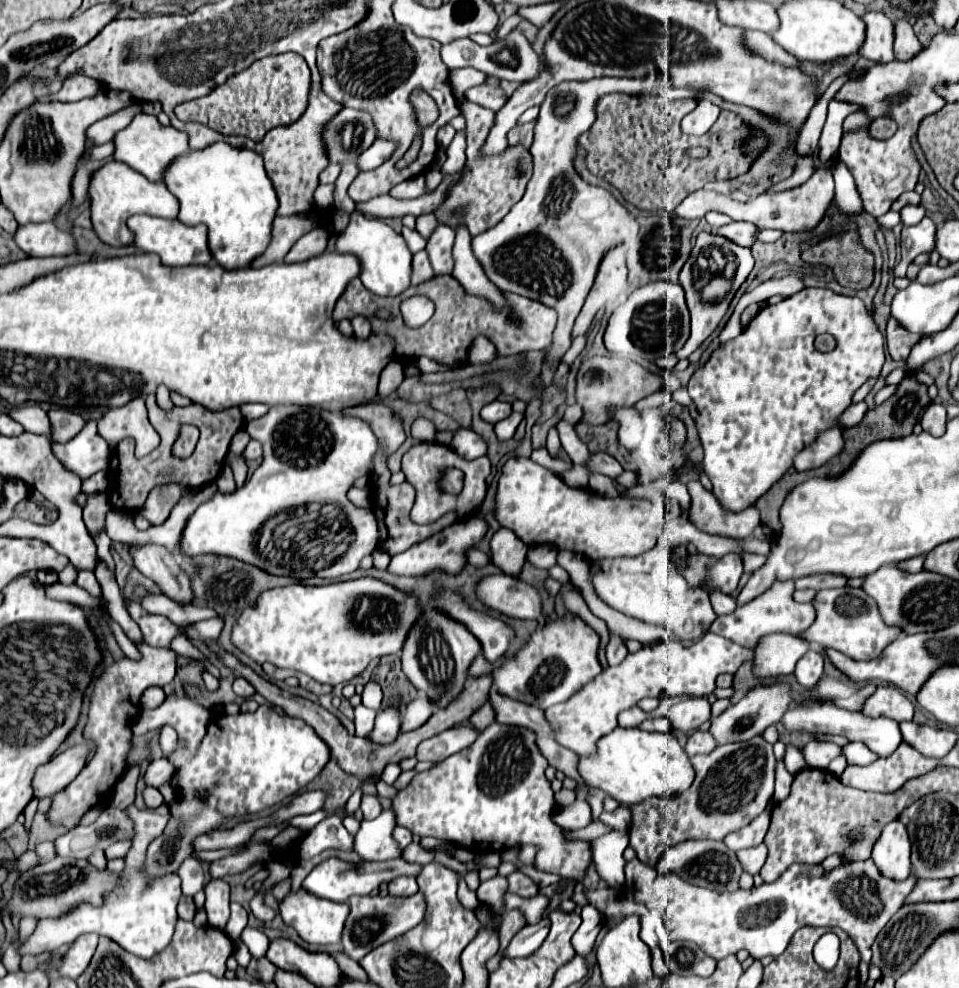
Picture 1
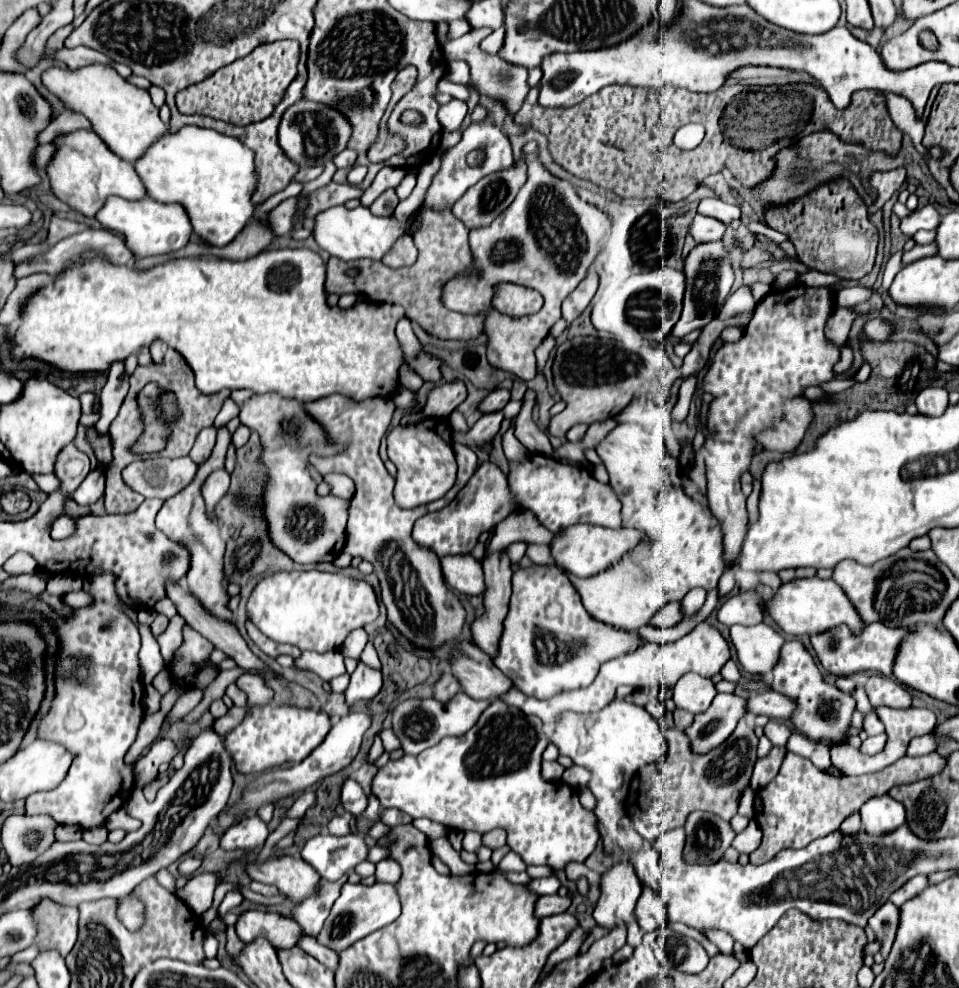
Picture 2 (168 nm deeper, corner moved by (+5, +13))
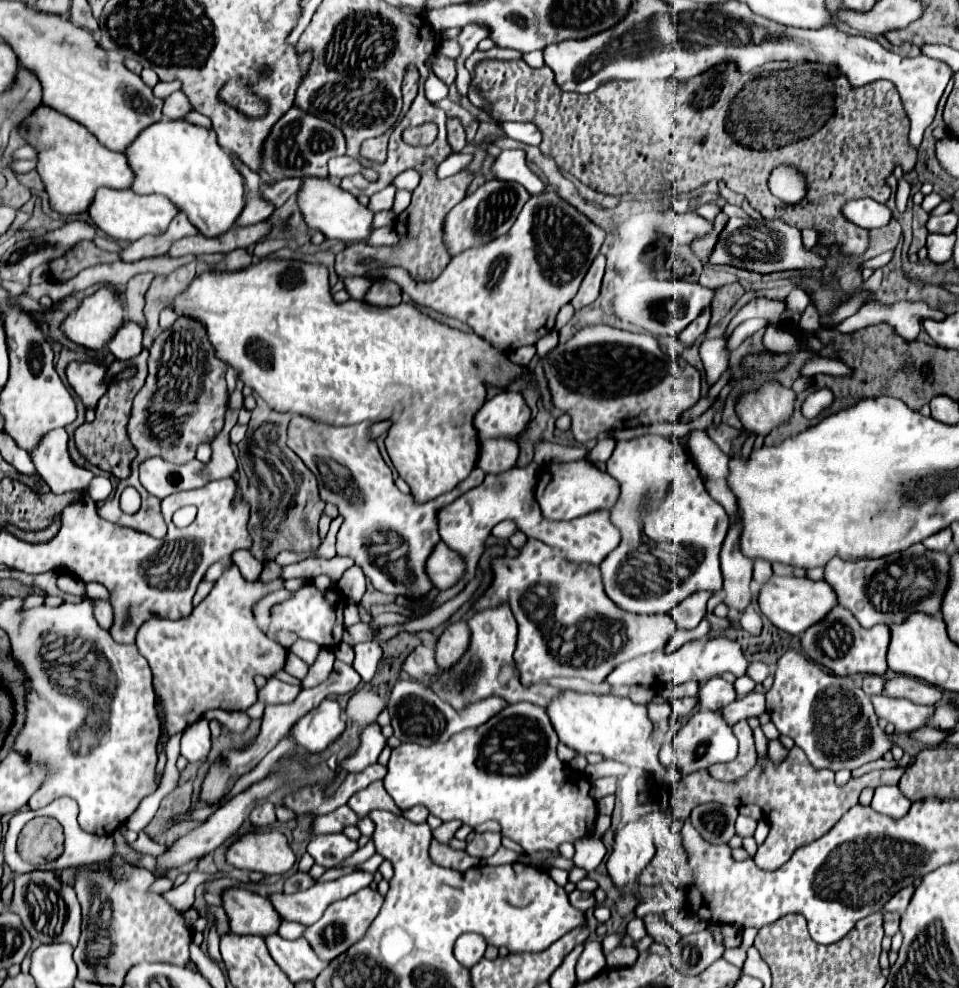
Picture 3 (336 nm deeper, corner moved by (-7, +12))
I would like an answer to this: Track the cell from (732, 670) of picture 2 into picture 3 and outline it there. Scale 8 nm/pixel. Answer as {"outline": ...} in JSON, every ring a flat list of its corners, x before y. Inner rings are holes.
{"outline":[[750,663,748,675,750,675,756,683,762,683,762,681,770,675,770,669,768,669,768,665,764,665,764,663]]}

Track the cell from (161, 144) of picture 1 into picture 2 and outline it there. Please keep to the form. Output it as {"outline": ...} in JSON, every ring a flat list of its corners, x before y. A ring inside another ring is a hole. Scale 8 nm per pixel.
{"outline":[[104,64,86,66,74,72,54,66,42,74,42,82,64,102,66,108,82,112,92,122,94,132,104,140,104,144,126,162,134,164,140,156,144,156,148,146,168,132,166,124,158,116,158,108,150,100,148,90,136,88]]}

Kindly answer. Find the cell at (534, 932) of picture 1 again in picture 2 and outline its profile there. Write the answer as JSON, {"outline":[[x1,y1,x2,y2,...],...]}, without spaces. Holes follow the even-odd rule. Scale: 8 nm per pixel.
{"outline":[[540,896,538,902,536,902,536,910,534,910,534,916,536,918,544,918,544,916,550,916,550,914,560,914,564,910,568,910,570,906,570,898,568,896]]}

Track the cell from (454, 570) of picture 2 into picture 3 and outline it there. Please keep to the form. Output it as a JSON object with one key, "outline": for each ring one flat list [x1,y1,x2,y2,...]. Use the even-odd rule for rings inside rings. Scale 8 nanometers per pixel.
{"outline":[[440,541,436,549,432,549,432,555,428,557,426,569,428,575,432,577,432,585,436,585,436,589,442,591,452,587,464,575,466,567,460,555]]}

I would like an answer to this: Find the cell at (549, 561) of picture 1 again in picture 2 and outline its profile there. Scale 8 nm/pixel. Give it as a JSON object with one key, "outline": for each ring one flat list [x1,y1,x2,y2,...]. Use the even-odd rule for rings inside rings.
{"outline":[[516,542,516,544,510,544,508,546,508,550,510,550,508,554,510,554,510,558,512,558,514,564,520,564,520,560,526,556,526,548,528,546,524,542]]}

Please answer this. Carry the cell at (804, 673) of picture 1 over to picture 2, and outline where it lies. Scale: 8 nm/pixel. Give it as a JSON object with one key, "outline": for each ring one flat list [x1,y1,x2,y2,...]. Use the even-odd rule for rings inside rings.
{"outline":[[800,640,786,642,780,652,780,662,772,670,772,686,776,692,782,692,798,702,798,710,792,716,792,722,798,730,802,730,810,738,828,740,832,746,840,746,846,740,848,722,856,708,856,702,850,694,840,692,834,684,826,684,814,656]]}

